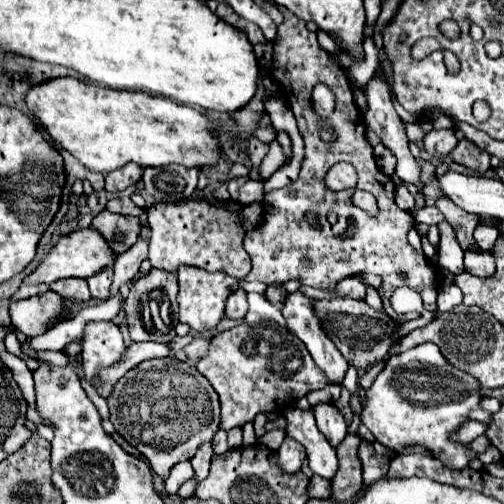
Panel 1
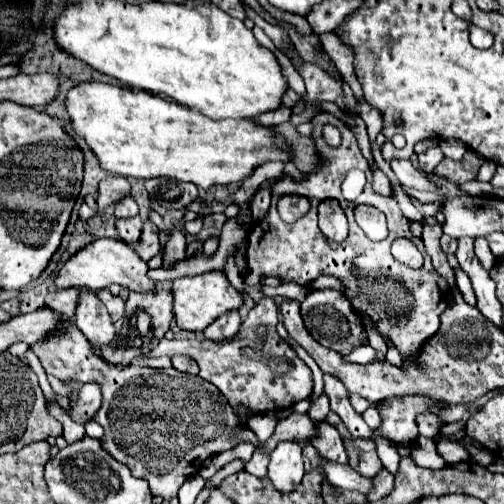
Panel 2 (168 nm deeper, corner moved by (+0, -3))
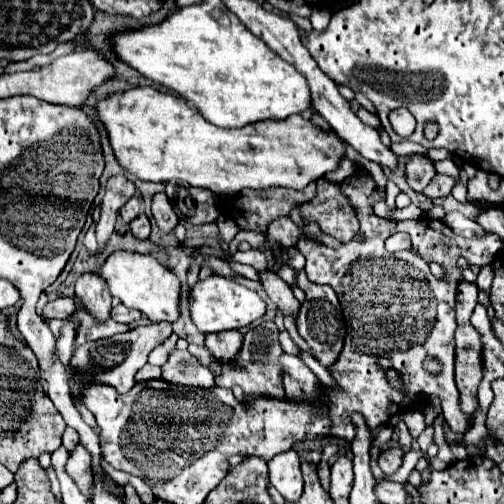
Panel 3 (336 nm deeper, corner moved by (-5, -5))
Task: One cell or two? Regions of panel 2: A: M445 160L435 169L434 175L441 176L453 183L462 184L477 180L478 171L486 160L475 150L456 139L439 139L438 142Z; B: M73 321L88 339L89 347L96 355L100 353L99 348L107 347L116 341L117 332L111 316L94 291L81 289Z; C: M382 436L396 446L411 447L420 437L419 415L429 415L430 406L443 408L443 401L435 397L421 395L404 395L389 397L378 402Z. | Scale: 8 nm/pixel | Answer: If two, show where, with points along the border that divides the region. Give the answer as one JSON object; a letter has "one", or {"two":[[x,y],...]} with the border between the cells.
{"A":{"two":[[468,148],[460,159],[445,158]]},"B":"one","C":"one"}

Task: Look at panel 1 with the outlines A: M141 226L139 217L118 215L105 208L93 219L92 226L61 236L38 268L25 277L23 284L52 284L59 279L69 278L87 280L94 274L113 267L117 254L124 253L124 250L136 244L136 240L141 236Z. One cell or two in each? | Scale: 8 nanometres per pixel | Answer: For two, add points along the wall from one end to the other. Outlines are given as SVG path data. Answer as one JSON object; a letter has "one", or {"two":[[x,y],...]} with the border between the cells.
{"A":{"two":[[90,226],[103,237],[116,254]]}}

